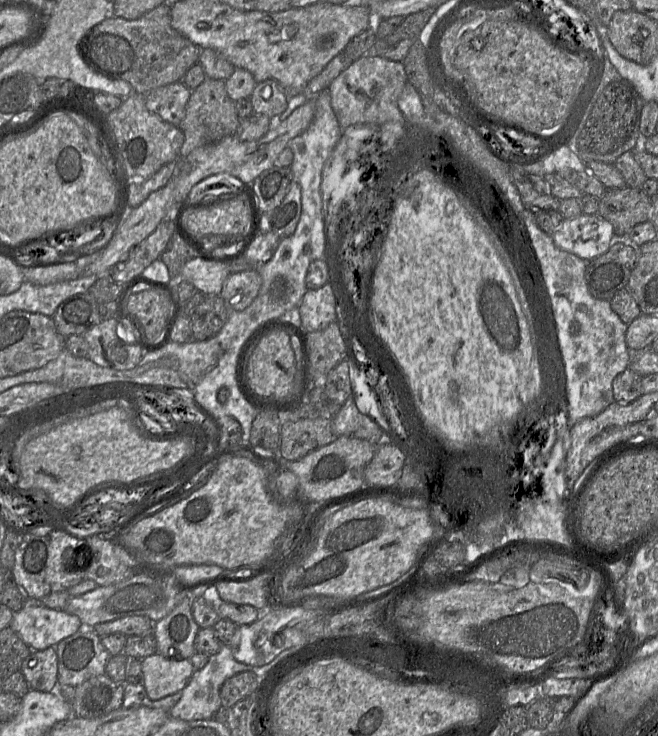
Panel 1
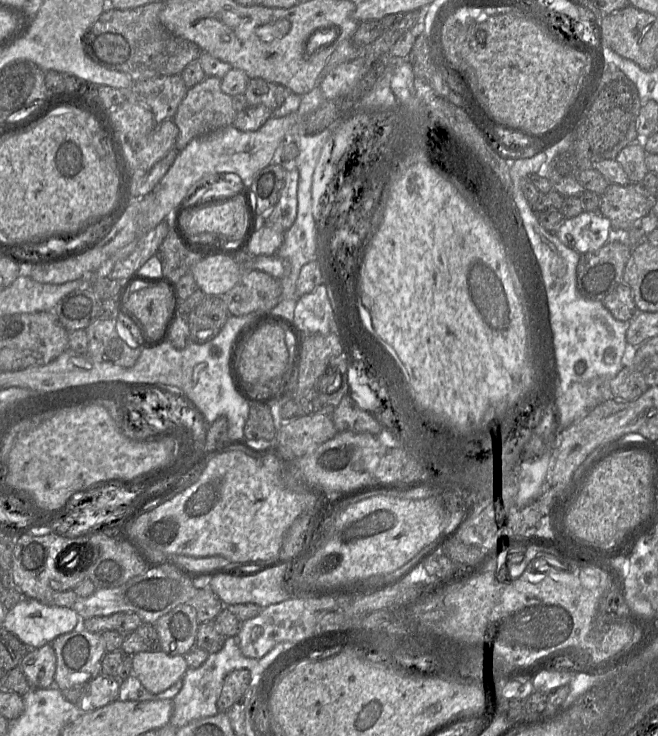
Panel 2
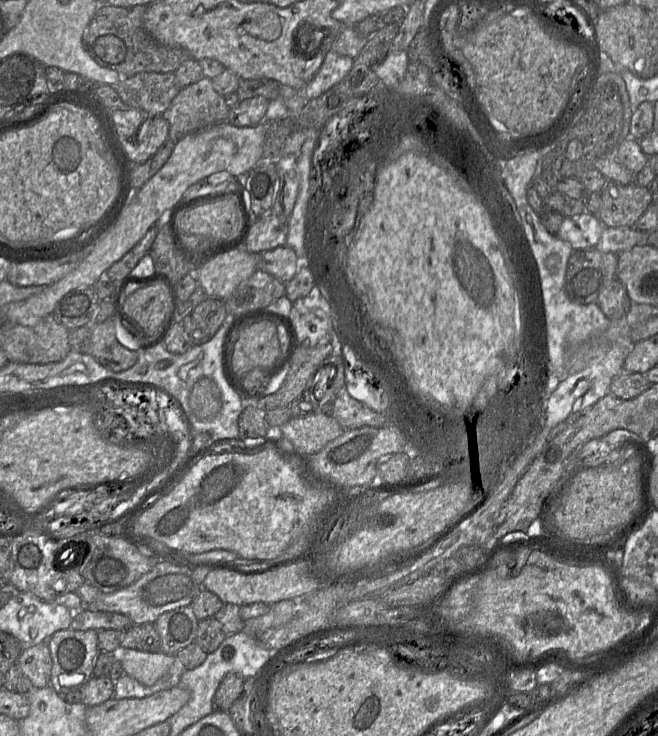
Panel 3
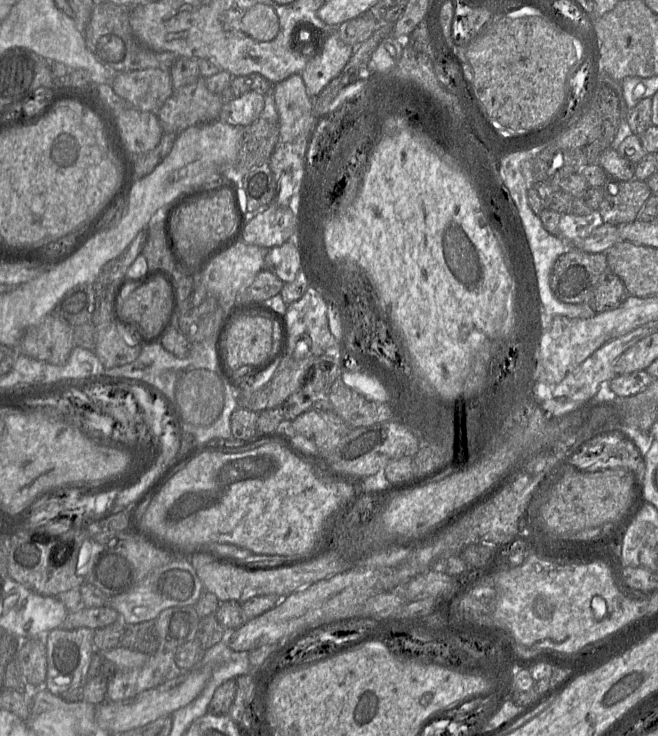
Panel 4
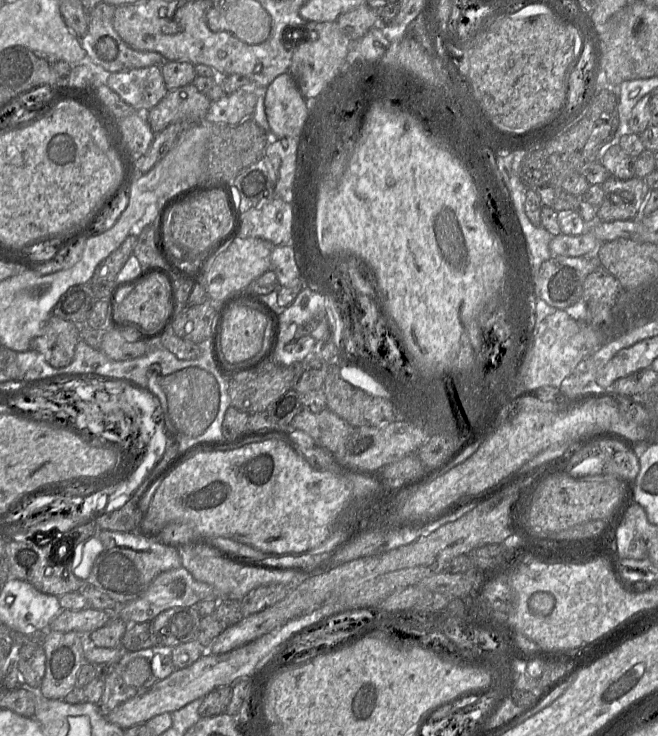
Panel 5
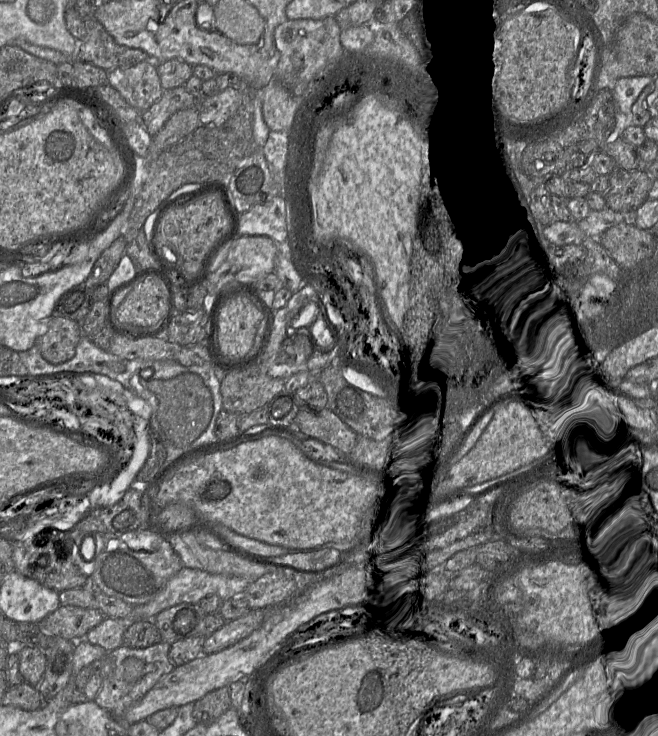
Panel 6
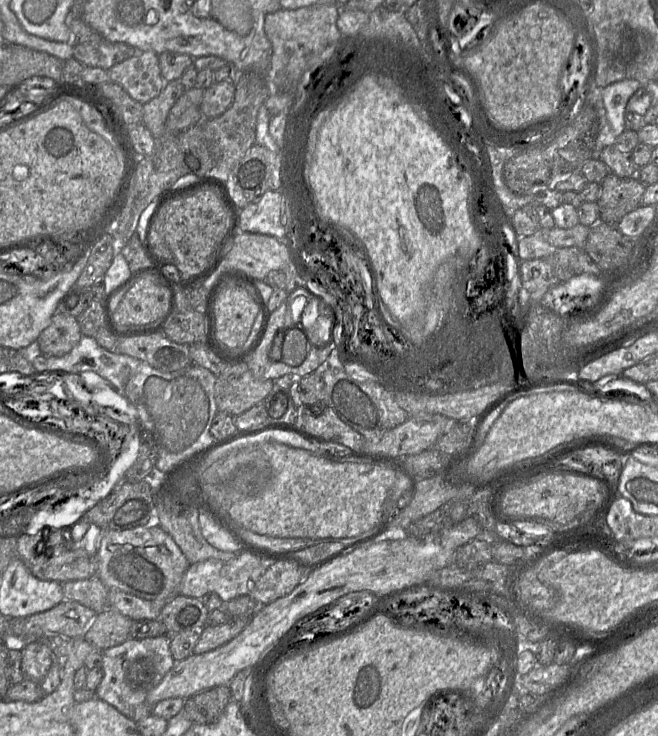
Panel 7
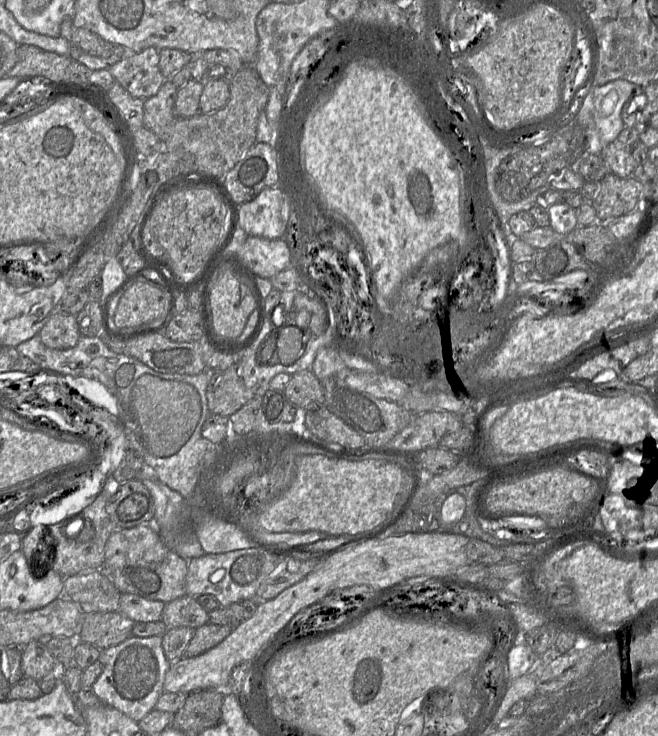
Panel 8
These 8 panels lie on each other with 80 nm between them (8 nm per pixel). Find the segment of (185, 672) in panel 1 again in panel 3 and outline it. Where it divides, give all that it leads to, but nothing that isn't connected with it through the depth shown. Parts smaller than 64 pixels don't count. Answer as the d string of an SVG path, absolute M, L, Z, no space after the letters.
M119 646L111 652L119 661L125 674L145 686L155 684L175 661L174 655L159 652L144 652Z

